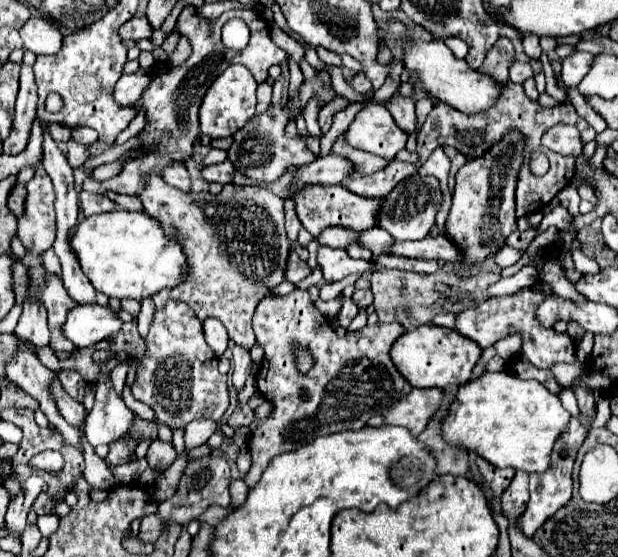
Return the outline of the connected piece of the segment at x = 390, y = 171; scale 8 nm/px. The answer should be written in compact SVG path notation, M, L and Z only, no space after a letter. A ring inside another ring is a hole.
M392 159L382 171L376 171L372 175L358 175L348 181L344 181L344 187L348 191L358 193L360 197L384 197L390 193L404 177L410 177L412 173L418 173L420 165L412 163L402 163Z

